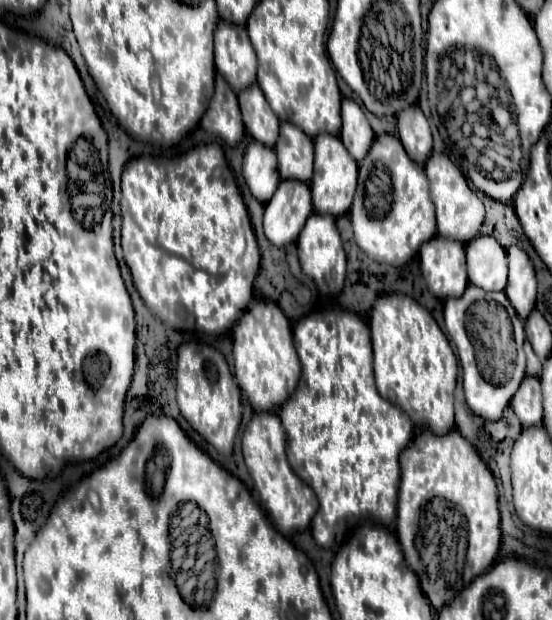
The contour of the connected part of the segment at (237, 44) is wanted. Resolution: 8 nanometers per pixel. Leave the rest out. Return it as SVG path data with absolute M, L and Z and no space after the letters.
M219 19L215 29L215 67L233 91L257 83L257 55L243 25Z

